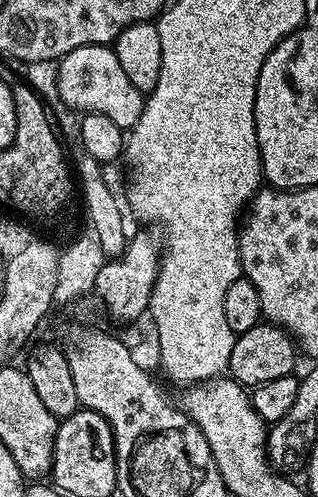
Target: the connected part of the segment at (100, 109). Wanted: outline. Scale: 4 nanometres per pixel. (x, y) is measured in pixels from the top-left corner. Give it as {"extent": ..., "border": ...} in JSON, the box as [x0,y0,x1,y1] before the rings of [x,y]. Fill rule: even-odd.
{"extent":[56,46,146,131],"border":[[[112,46],[74,48],[74,52],[59,59],[56,68],[56,90],[66,105],[84,114],[110,116],[122,131],[127,131],[136,123],[138,116],[142,116],[146,96],[134,88],[130,76],[126,76],[122,64],[118,64],[118,56]]]}

